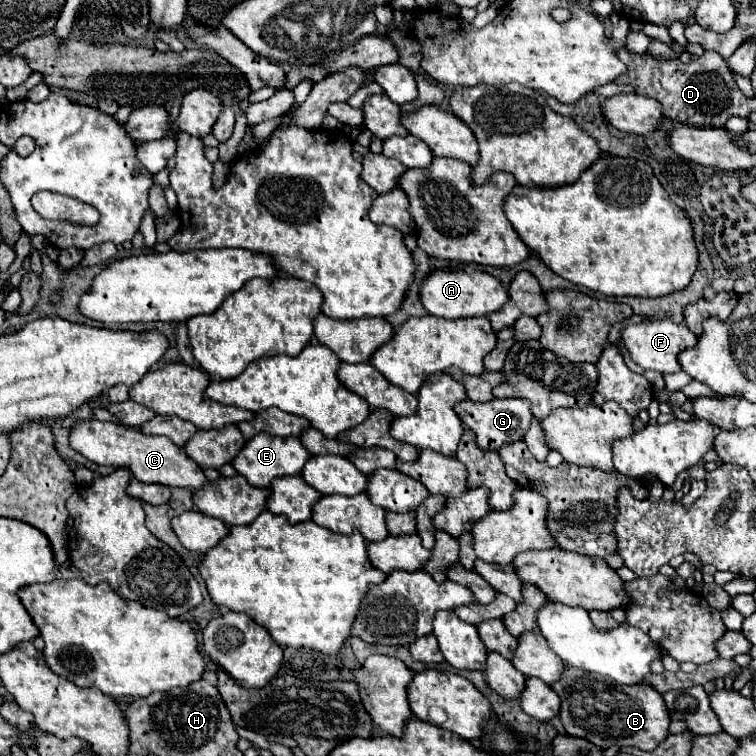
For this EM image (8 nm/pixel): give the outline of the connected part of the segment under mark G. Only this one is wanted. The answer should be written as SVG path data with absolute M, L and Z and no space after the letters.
M495 398L491 402L459 402L455 406L455 412L459 414L461 422L465 422L477 436L477 444L483 450L499 450L503 448L503 444L511 444L515 440L523 440L525 432L529 430L529 424L533 420L531 416L531 404L527 404L527 400L523 398Z

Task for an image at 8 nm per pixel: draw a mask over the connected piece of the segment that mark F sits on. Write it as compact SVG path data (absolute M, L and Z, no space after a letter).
M647 320L639 324L629 324L623 328L621 338L625 342L625 348L631 352L631 358L645 370L655 370L661 374L675 374L681 372L679 354L685 348L691 348L697 342L697 336L685 328L685 324L675 324L671 320Z

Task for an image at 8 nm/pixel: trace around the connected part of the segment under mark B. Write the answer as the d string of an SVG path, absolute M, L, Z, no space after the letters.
M567 666L561 680L553 682L551 688L561 698L561 722L569 736L587 738L597 748L611 746L637 746L639 750L655 750L669 734L671 718L667 716L665 700L649 684L639 686L617 686L605 676L595 676L579 668Z

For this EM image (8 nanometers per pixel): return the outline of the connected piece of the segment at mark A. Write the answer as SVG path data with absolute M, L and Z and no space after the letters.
M467 266L461 270L441 268L421 284L421 302L425 310L439 318L455 320L455 318L471 318L471 316L489 316L491 312L499 312L499 308L503 308L507 300L509 300L509 292L501 284L501 280L475 266Z

